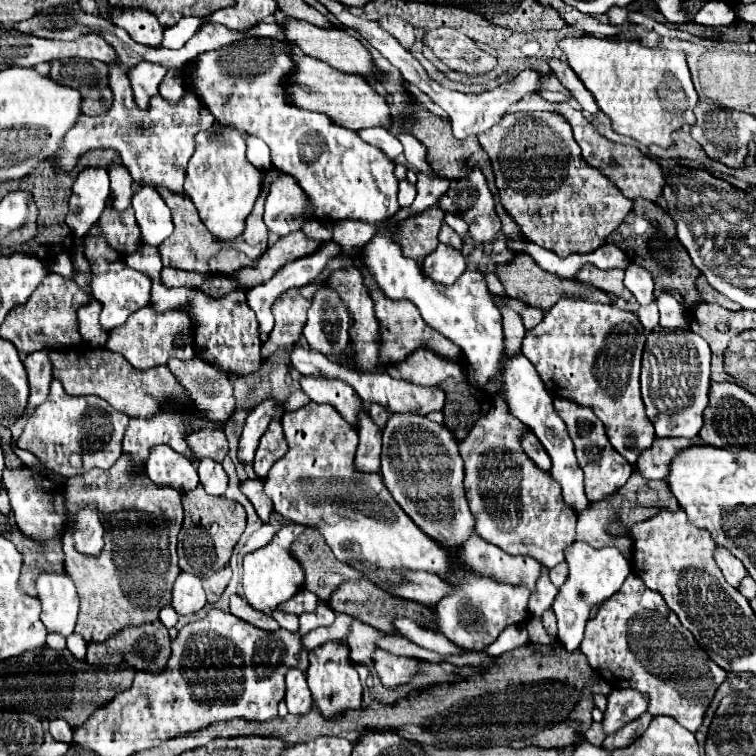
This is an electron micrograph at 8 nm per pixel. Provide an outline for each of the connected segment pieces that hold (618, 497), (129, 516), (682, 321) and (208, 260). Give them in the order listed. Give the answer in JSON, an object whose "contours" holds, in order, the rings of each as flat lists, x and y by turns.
{"contours":[[[634,473,628,479,628,485,624,485,624,489,618,489,616,493,612,493,612,497,604,497,600,501,594,501,588,505,588,509,584,513,578,515,578,525,576,525,576,539,584,541,592,547,604,547,604,545,616,545,626,559,632,557,632,541,628,541,628,537,610,537,606,533,606,525,608,521,612,521,612,517,620,517,622,523,628,527,632,523,638,521,646,521,648,517,654,517,660,509,670,509,676,511,678,509,678,501,676,497,672,497,672,491,668,489,668,483,662,481,652,481,646,477,640,477,640,473]],[[122,455,116,461,116,465,108,471,90,469,88,473,82,473,66,481,64,497,66,497,68,509,76,511,82,503,94,503,100,509,100,515,104,517,104,529,106,529,104,533,106,545,100,557,82,557,74,549,74,541,70,535,66,535,62,541,64,553,66,553,64,567,66,567,66,573,72,577,80,597,80,613,78,613,78,623,74,631,80,633,86,643,100,643,116,635,120,629,160,621,158,613,162,607,170,605,172,585,180,573,178,557,176,557,176,537,184,521,180,493,170,487,158,487,148,477,136,475,134,465,136,463,128,455]],[[662,293,656,299,656,305,660,309,660,327,664,329,688,329,690,325,690,317,686,313,686,309,668,293]],[[154,185,154,189,160,193,160,197,164,199,164,203,170,207,172,211,172,223,174,223,174,233,160,243,158,251,160,251,160,259,164,263,164,267,174,267,174,269,182,269,182,271,196,271,196,273,204,273,204,275,232,275,244,267,256,267,258,259,262,257,262,253,266,251,266,241,268,241,268,229,262,221,262,213,264,213,264,199,266,199,266,189,262,189,248,221,246,221,246,229,240,237,236,237,234,241,220,241,214,239,208,229,202,225,196,207,192,205,192,201,188,201,186,195,164,189,162,185]]]}

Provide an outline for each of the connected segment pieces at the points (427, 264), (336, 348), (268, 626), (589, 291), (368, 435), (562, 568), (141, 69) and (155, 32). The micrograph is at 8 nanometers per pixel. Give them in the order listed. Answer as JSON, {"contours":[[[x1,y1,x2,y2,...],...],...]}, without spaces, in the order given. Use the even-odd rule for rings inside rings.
{"contours":[[[440,243,436,247,436,251,432,251,424,259,424,271,436,283,452,285,466,271,466,261,464,261,464,255,460,249,452,249,452,247]],[[322,285,312,297,304,327,304,337,310,349,316,349,324,355,342,355,350,341,348,327,350,317,342,299,332,287]],[[232,595,232,597,230,597,230,613,236,615,238,619,242,619,242,621,254,625,254,627,264,629,264,631,276,631,276,629,280,629,280,625,278,625,270,615,252,609,252,607,250,607,242,597,238,597,238,595]],[[516,255,512,263,508,265,500,265,496,269,496,275,500,277,508,297,516,297,520,301,524,301,526,305,532,305,532,307,540,307,544,311,548,311,552,305,556,305,556,301,559,301,562,297,574,297,577,299,584,299,588,301,598,301,598,303,604,303,608,305,612,301,612,297,608,293,604,293,602,289,596,289,594,285,584,285,580,281,574,281,574,279,566,279,562,277,556,277,544,269,540,269,532,257,528,255]],[[366,411,366,413,360,413,360,429,358,429,358,435,360,435,360,445,358,445,358,451,356,451,356,469,358,469,358,471,378,471,378,469,380,469,382,431,380,431,380,427,368,417,368,411]],[[562,561,556,567,549,570,550,580,556,588,560,588,568,576,568,565,566,561]],[[150,61,138,63,138,67,134,67,128,73,128,79,136,95,136,103,140,109,148,109,148,101,152,95,158,93,158,87,164,77,166,77,166,67,150,63]],[[122,7,118,15,110,15,110,21,118,27,122,27,136,43,158,47,162,43,162,25,156,21,156,17,144,9,132,9]]]}

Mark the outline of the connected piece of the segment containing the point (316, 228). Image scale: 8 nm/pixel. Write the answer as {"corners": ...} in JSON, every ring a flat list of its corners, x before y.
{"corners":[[308,221,304,227,302,227,302,231,308,235,308,237,314,237,314,239,328,241,329,239,327,230,325,227,331,227,330,223,326,224,322,221]]}

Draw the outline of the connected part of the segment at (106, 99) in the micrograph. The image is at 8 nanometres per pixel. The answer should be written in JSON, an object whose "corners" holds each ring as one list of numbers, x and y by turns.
{"corners":[[64,59,52,61,48,77,62,85,74,87,82,95,84,115,102,115,112,103,112,91,106,83,106,65,100,61]]}

